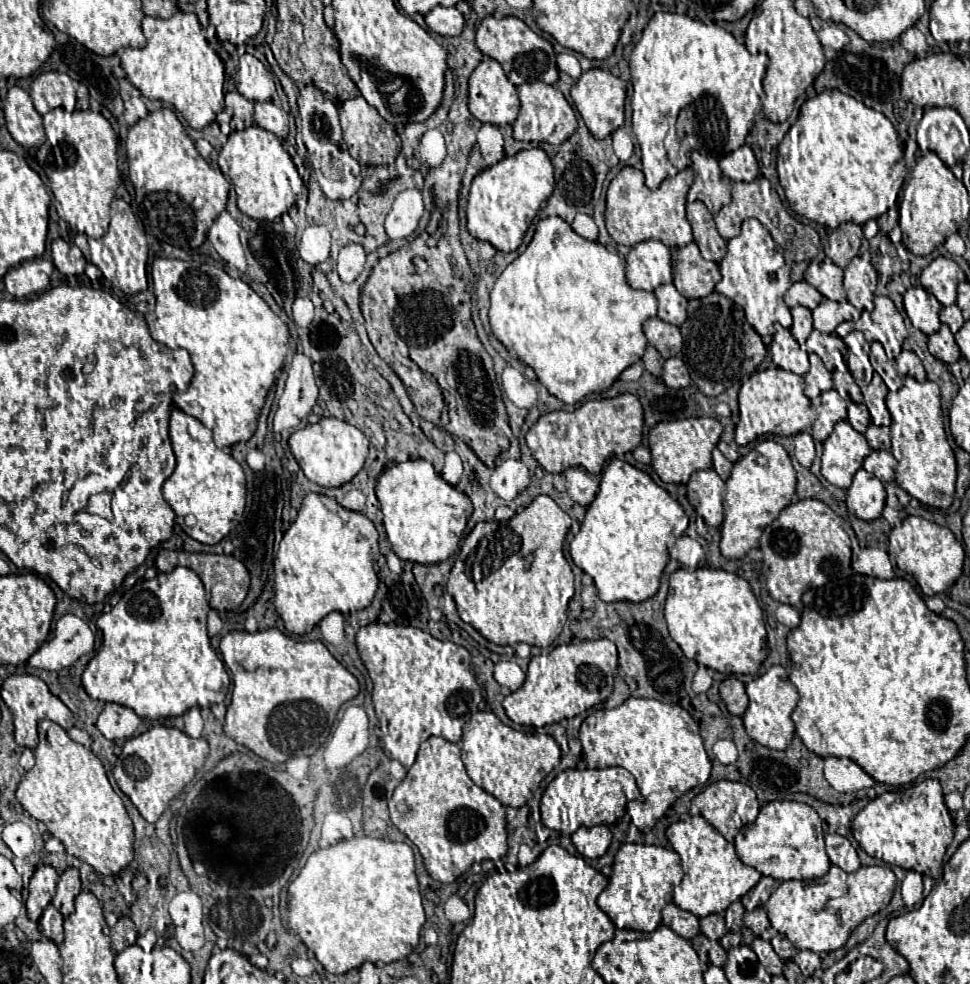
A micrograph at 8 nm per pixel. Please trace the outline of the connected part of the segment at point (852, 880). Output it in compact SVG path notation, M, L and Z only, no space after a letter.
M831 865L829 873L813 881L783 881L769 897L765 909L771 925L789 937L797 949L829 953L843 947L853 929L869 915L885 909L895 891L895 875L889 867L861 867L853 873Z

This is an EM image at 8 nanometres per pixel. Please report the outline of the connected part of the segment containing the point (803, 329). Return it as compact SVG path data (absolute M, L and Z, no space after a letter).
M793 307L791 309L793 315L793 325L791 325L791 333L793 337L799 341L799 345L803 347L807 337L813 331L813 319L811 319L811 311L807 307Z

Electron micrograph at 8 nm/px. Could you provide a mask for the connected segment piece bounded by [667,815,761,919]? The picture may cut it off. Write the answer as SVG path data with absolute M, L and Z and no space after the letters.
M701 815L669 825L667 839L679 853L685 871L683 881L675 887L673 903L699 919L711 913L723 913L733 901L741 899L761 879L759 871L741 863L733 843L725 841L725 837L717 829L713 829L713 825L709 825Z

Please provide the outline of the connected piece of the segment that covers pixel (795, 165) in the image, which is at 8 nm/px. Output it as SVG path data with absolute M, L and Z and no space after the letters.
M831 89L803 103L799 119L793 123L793 127L787 131L785 139L777 147L777 174L785 189L789 207L795 213L829 229L837 229L841 223L847 221L863 225L865 221L877 219L897 205L907 177L907 167L903 159L903 147L893 123L883 113L865 107L851 95Z

